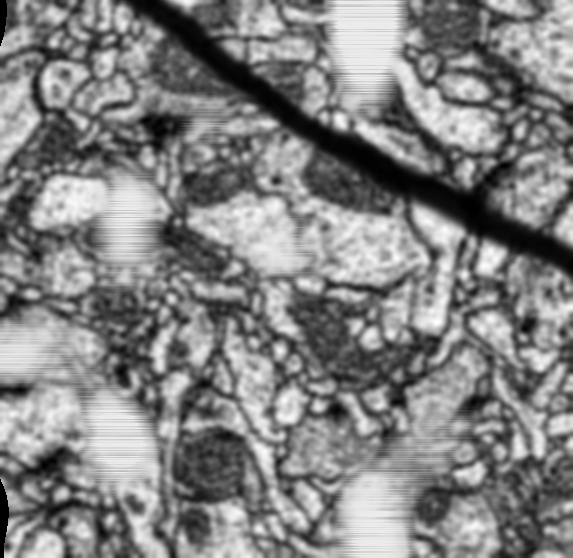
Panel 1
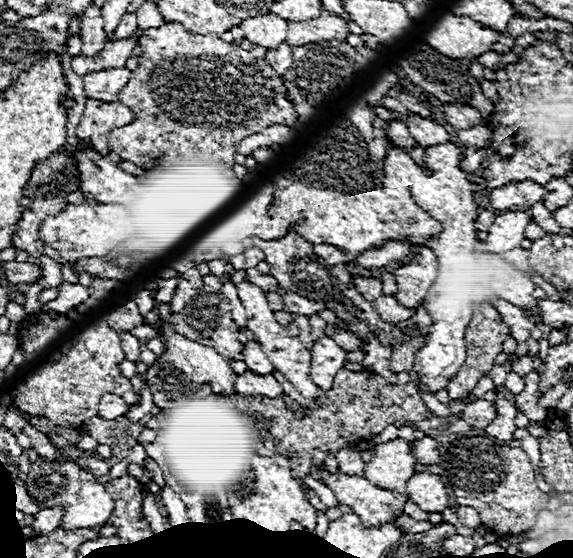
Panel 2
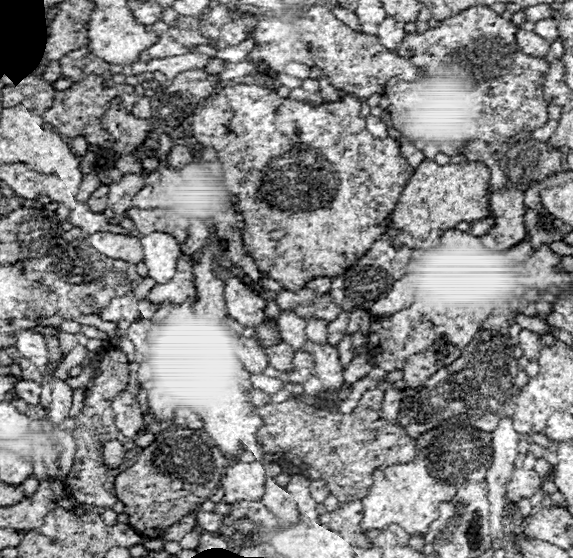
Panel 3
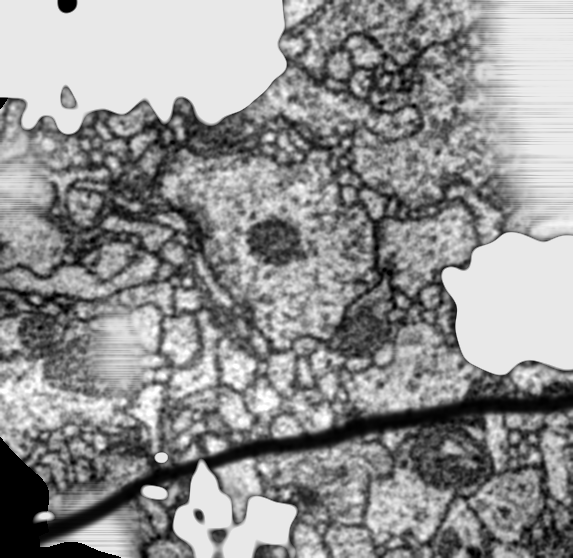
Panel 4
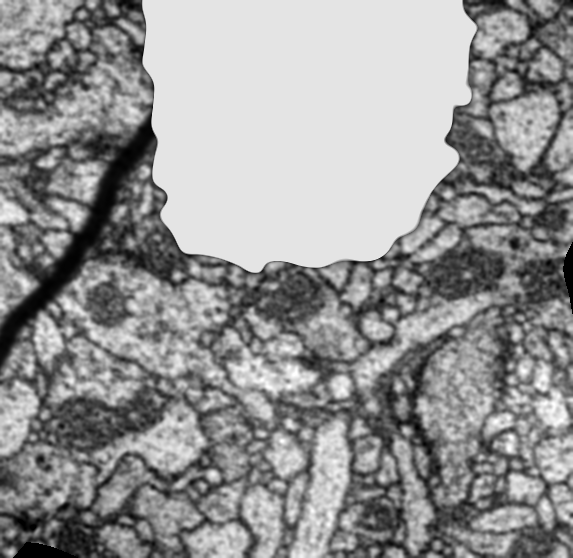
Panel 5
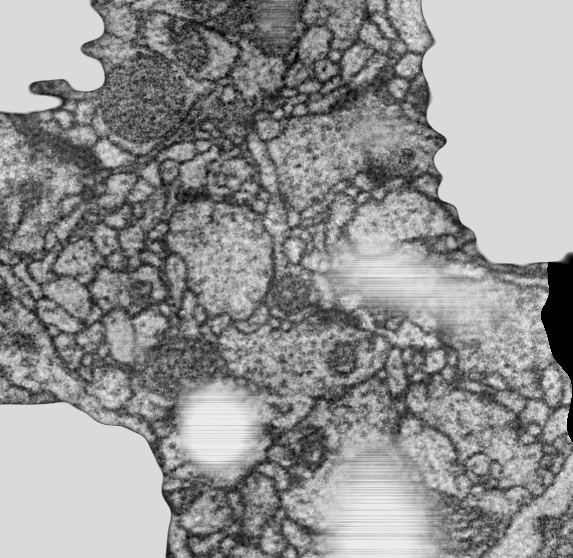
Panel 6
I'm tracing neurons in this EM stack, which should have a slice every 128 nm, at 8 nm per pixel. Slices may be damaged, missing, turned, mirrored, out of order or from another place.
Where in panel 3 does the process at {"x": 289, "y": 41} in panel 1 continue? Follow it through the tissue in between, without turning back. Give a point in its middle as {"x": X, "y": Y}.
{"x": 367, "y": 9}

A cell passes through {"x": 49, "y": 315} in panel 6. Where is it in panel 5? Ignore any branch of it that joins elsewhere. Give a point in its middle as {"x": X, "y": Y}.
{"x": 453, "y": 235}

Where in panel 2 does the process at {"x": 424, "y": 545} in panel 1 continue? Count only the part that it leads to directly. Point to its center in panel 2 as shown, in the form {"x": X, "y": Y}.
{"x": 469, "y": 517}

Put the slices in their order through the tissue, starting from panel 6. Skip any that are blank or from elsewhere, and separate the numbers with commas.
6, 5, 4, 3, 2, 1

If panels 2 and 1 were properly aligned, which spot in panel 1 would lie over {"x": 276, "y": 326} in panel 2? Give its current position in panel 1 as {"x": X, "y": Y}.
{"x": 253, "y": 357}

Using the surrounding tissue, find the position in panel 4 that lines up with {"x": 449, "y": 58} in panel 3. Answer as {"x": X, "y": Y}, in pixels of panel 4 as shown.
{"x": 414, "y": 103}

